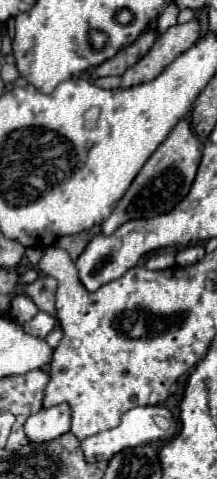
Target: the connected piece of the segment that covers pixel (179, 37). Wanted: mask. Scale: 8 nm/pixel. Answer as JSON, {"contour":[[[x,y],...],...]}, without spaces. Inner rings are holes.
{"contour":[[[196,19],[170,27],[156,39],[152,49],[122,75],[120,87],[132,87],[158,77],[178,55],[188,51],[198,41],[198,37],[200,23]]]}

